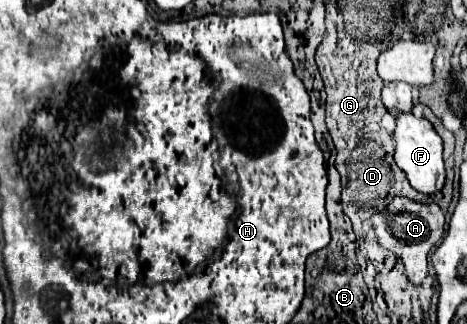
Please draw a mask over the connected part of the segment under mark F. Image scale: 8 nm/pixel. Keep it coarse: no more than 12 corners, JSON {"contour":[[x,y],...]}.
{"contour":[[399,114],[395,162],[433,196],[445,186],[443,144],[429,120]]}

